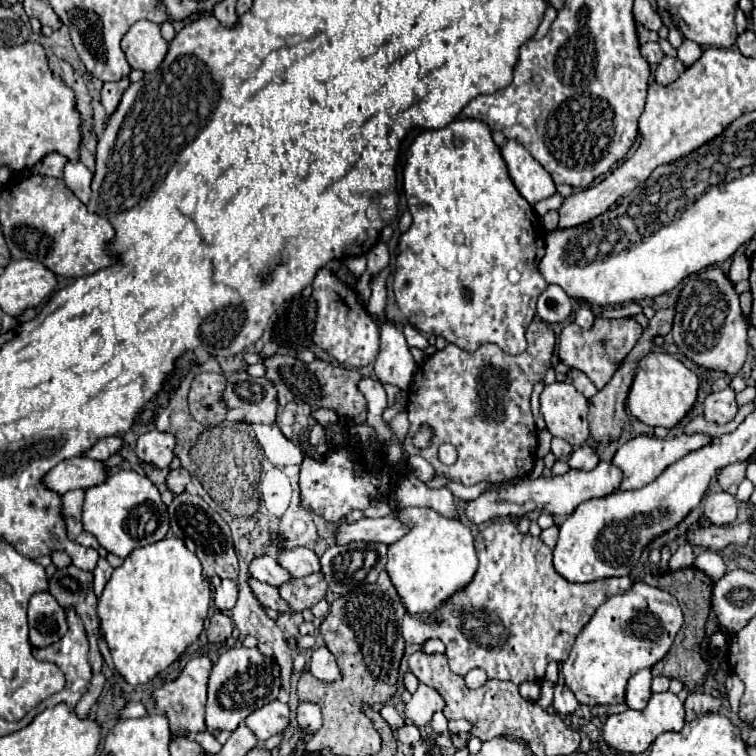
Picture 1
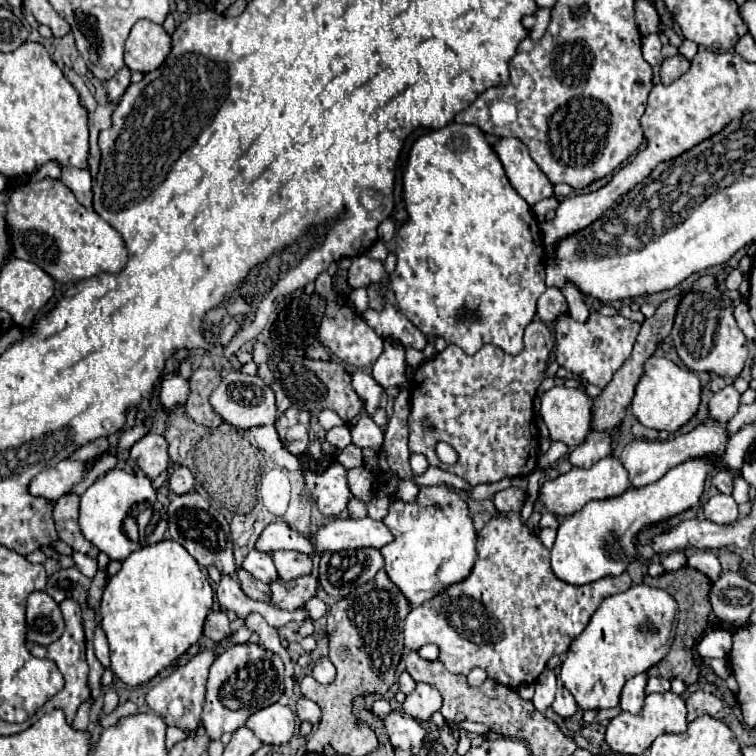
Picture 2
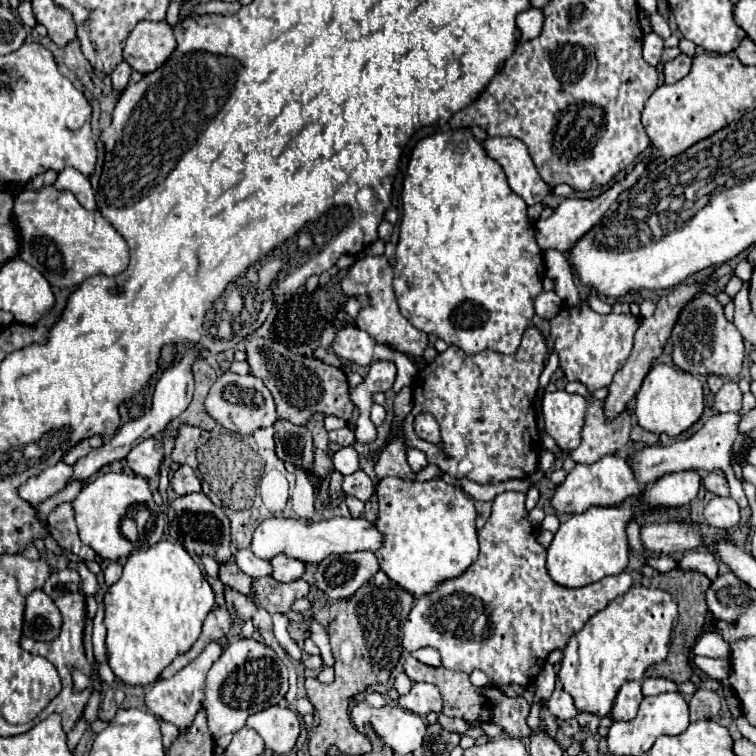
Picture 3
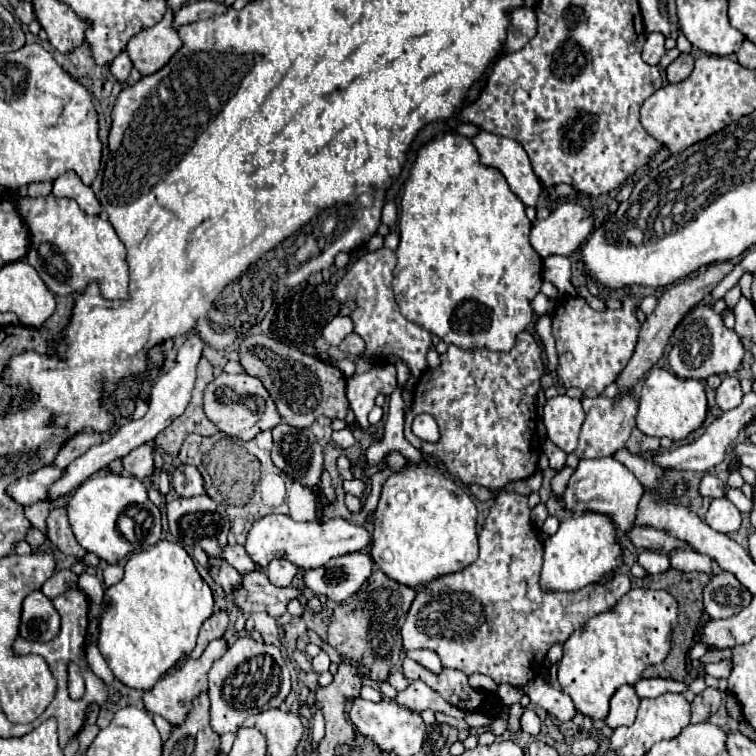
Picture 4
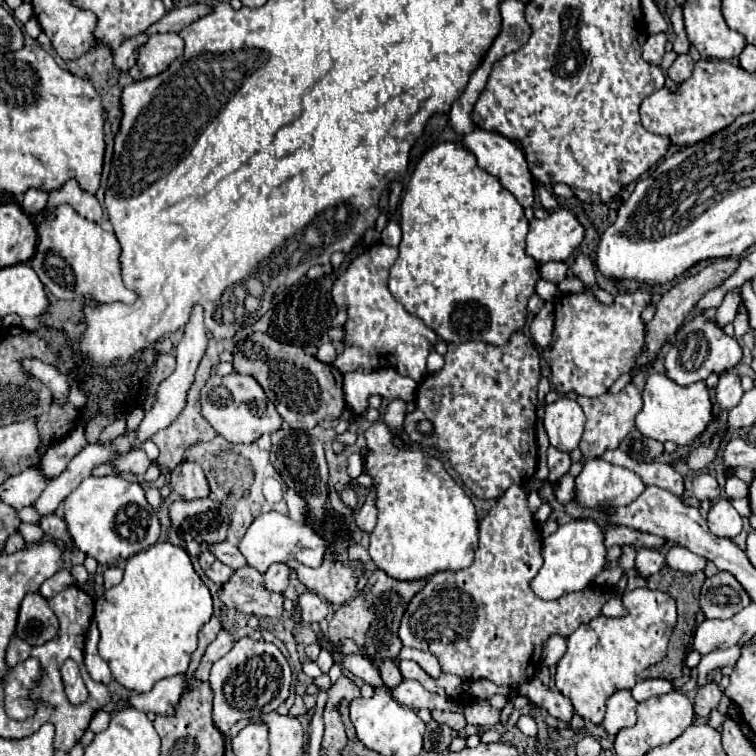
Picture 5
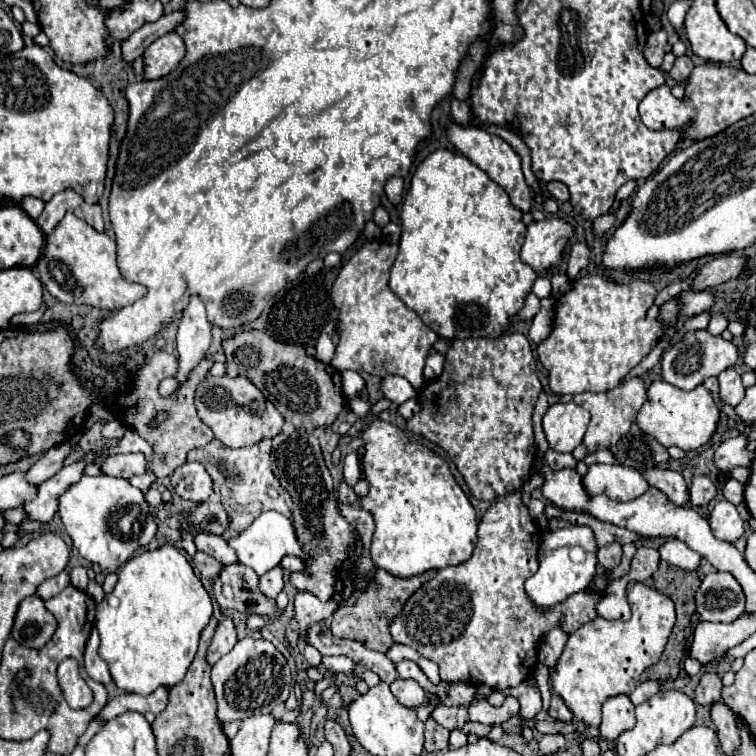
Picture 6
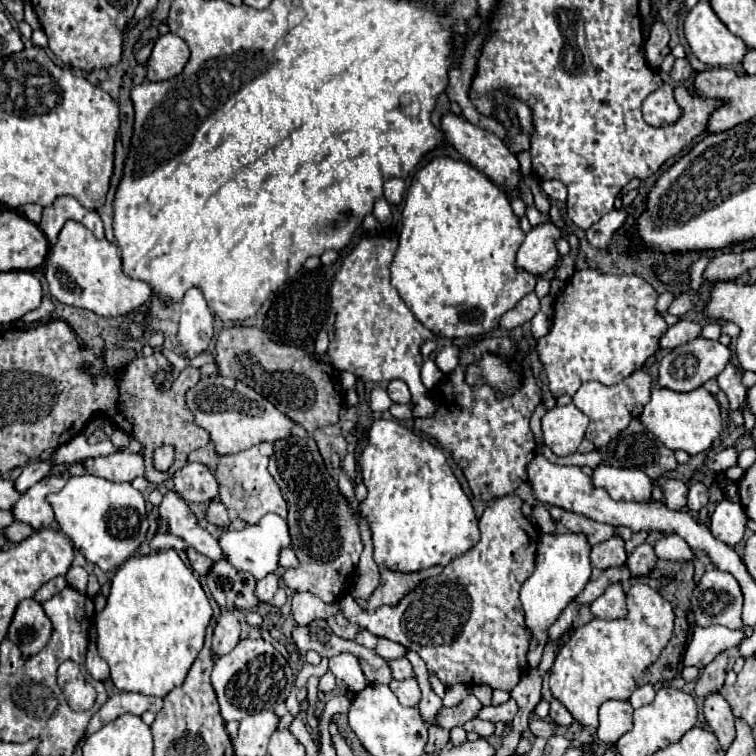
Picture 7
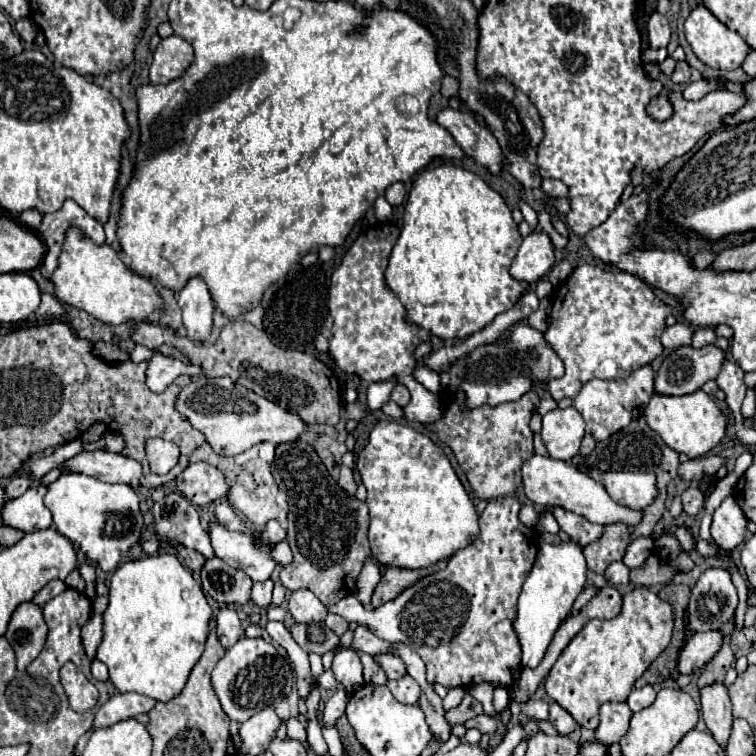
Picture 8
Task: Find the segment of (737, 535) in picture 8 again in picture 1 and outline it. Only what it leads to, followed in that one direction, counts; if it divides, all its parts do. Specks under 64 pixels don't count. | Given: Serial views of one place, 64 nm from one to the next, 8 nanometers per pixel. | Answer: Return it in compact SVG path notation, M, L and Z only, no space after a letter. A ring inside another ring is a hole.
M716 492L704 498L704 516L712 524L732 524L736 520L736 512L738 502L728 492Z

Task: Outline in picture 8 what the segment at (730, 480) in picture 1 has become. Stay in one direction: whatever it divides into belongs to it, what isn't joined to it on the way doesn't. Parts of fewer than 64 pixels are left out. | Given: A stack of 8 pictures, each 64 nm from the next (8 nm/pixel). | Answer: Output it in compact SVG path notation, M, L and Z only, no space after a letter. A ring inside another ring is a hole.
M690 486L682 492L682 504L684 504L686 514L696 516L704 508L704 494L700 492L698 486Z

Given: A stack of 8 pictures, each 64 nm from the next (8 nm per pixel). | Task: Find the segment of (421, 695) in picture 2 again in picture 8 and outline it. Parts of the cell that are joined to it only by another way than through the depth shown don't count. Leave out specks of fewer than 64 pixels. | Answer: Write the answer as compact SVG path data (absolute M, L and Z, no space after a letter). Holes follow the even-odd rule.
M408 674L398 680L390 680L386 686L390 688L392 696L402 704L416 704L420 698L420 686Z

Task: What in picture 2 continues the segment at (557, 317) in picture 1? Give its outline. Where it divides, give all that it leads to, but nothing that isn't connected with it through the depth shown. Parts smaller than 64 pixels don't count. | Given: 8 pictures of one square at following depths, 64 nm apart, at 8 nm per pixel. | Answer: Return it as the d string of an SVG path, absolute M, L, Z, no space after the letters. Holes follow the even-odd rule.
M548 288L538 298L538 316L542 322L554 322L556 316L562 316L568 312L568 304L558 288Z

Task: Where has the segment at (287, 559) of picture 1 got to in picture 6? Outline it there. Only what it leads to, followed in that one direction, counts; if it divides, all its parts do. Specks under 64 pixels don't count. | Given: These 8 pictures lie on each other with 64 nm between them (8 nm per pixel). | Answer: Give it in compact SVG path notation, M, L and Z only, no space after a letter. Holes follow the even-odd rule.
M276 566L270 572L266 572L264 576L260 576L260 592L266 598L276 598L278 592L282 590L282 586L284 586L284 578L282 578L282 568L280 566Z

